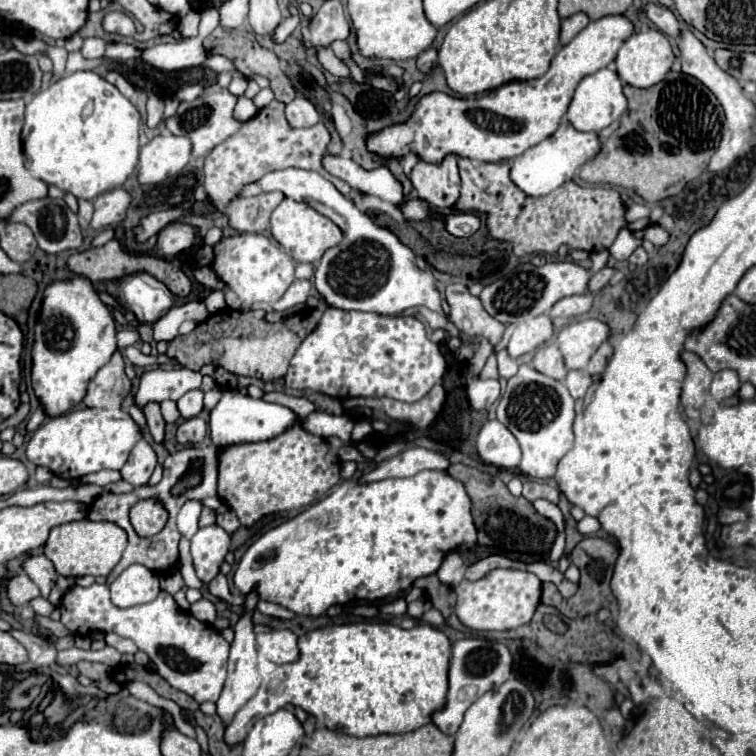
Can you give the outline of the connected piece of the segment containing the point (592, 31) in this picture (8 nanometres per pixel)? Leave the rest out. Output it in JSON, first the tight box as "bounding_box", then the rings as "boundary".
{"bounding_box":[368,16,634,162],"boundary":[[[602,16],[600,20],[590,22],[568,46],[558,50],[550,70],[542,78],[536,78],[534,86],[526,82],[508,82],[496,92],[484,94],[480,98],[452,98],[442,92],[432,92],[420,98],[406,124],[388,126],[372,134],[368,138],[368,150],[380,154],[382,158],[414,152],[426,162],[440,162],[444,154],[456,154],[484,162],[516,158],[530,146],[554,134],[570,106],[578,82],[586,74],[594,74],[596,70],[614,62],[620,46],[632,34],[634,24],[626,16]]]}

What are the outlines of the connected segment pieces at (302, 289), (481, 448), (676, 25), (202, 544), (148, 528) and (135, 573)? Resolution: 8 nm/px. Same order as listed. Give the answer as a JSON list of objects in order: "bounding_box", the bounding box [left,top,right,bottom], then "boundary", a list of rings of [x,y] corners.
[{"bounding_box":[274,280,312,312],"boundary":[[[294,280],[290,284],[290,288],[286,290],[286,294],[274,304],[274,310],[282,312],[282,310],[288,310],[292,306],[298,306],[298,304],[306,302],[306,298],[310,294],[310,288],[312,288],[312,284],[308,280]]]},{"bounding_box":[478,420,522,470],"boundary":[[[488,420],[478,434],[478,454],[486,464],[516,470],[522,458],[518,440],[498,420]]]},{"bounding_box":[646,4,682,38],"boundary":[[[648,4],[648,6],[646,6],[646,14],[648,14],[648,18],[650,18],[664,34],[668,34],[668,36],[672,36],[672,38],[678,38],[678,36],[680,36],[680,32],[682,32],[680,22],[678,22],[678,18],[676,18],[668,8],[662,8],[662,6],[658,6],[658,4]]]},{"bounding_box":[190,524,230,584],"boundary":[[[216,524],[200,528],[190,538],[190,550],[192,550],[192,558],[194,558],[196,576],[204,584],[208,584],[220,572],[224,556],[230,550],[230,536],[226,530],[222,530]]]},{"bounding_box":[130,500,168,536],"boundary":[[[140,500],[130,512],[130,522],[134,524],[134,530],[140,536],[158,534],[164,528],[166,520],[168,514],[156,500]]]},{"bounding_box":[110,564,161,608],"boundary":[[[132,564],[128,566],[112,584],[110,594],[112,602],[118,608],[130,608],[144,602],[152,602],[161,592],[160,572],[152,572],[146,566]]]}]

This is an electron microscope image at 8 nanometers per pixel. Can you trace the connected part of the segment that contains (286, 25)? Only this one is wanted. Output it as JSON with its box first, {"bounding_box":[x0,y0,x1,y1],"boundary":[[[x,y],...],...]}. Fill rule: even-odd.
{"bounding_box":[274,16,298,42],"boundary":[[[290,16],[290,18],[286,18],[278,28],[276,28],[276,32],[274,32],[274,40],[276,42],[284,42],[290,34],[292,34],[292,30],[298,26],[298,16]]]}

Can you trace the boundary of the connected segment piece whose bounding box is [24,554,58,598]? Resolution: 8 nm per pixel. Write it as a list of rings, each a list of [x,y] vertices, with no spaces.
[[[44,554],[30,556],[28,560],[24,560],[24,572],[38,584],[41,596],[48,598],[52,586],[56,584],[56,578],[58,578],[54,564]]]

